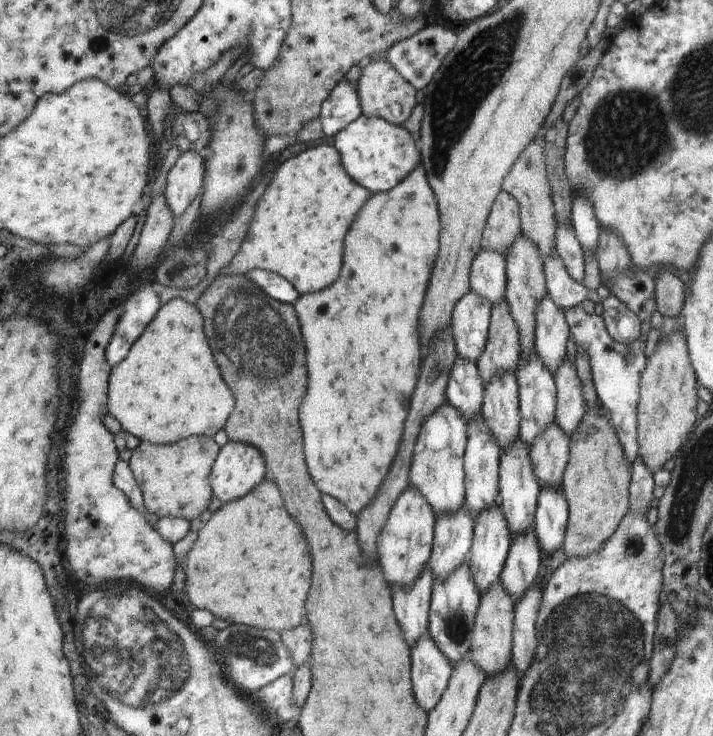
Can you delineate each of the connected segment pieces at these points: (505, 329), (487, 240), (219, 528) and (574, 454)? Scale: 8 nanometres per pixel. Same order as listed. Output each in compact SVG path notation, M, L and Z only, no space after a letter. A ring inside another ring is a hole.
M505 299L491 307L486 346L476 362L483 384L501 378L505 372L516 372L521 355L520 329Z
M503 189L490 211L484 238L481 239L482 249L499 252L505 258L510 245L520 235L522 232L518 201Z
M266 480L266 484L258 484L258 488L250 492L250 496L222 503L220 508L207 516L197 534L198 538L184 562L185 591L193 606L204 610L208 608L216 618L259 629L281 633L298 627L306 614L304 602L310 590L312 560L302 530L284 508L278 484Z
M589 410L578 431L569 437L570 468L566 469L566 484L561 484L569 505L569 522L563 549L569 557L596 554L610 540L621 520L628 514L628 484L630 470L625 451L607 412Z

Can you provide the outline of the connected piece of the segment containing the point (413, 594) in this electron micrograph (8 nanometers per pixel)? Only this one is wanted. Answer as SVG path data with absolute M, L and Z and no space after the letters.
M426 569L412 587L392 588L396 618L400 620L404 632L406 632L406 640L410 640L412 645L416 644L422 635L427 634L433 582L433 572Z

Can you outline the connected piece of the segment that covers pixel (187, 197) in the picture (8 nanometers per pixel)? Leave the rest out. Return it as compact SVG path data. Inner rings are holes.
M184 151L167 175L165 197L174 216L180 216L200 194L206 174L204 151Z

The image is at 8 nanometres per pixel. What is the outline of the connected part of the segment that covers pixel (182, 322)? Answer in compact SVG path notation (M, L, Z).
M176 297L162 304L153 322L133 344L126 358L112 366L109 375L109 413L120 423L122 430L136 436L140 442L165 445L191 436L213 437L227 421L234 408L234 394L224 384L214 362L204 334L204 317L196 304Z

